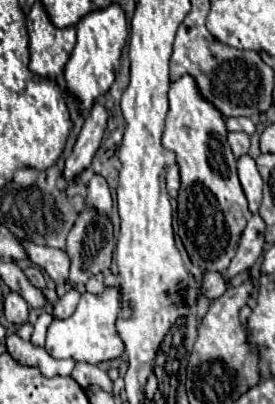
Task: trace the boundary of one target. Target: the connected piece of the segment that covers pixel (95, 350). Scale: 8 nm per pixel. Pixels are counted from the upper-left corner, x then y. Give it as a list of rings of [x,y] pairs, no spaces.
[[[105,288],[103,294],[85,292],[69,318],[65,320],[53,318],[51,326],[47,328],[47,342],[45,342],[47,354],[53,358],[73,358],[75,362],[89,362],[89,364],[119,358],[125,352],[125,346],[121,344],[121,338],[117,336],[115,330],[117,316],[129,316],[129,308],[125,308],[119,302],[117,288]]]

